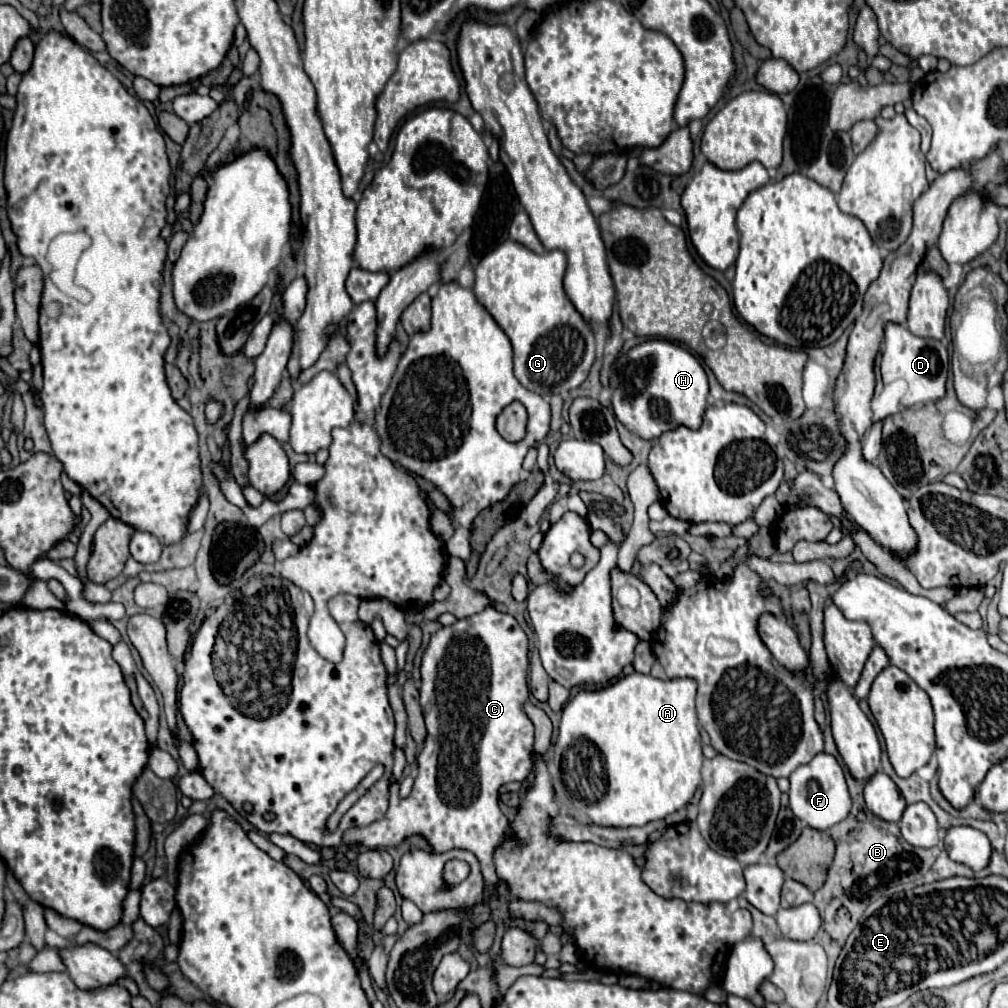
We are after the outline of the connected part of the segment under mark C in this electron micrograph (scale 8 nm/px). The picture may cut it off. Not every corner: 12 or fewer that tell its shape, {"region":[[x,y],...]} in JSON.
{"region":[[494,606],[422,656],[408,800],[344,832],[472,852],[510,836],[498,788],[534,762],[528,638]]}

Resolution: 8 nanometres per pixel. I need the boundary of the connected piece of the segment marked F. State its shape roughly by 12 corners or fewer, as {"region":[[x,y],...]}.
{"region":[[826,752],[792,772],[790,808],[830,830],[852,798],[838,760]]}

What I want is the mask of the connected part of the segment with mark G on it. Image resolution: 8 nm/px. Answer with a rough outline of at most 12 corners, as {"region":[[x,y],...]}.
{"region":[[506,240],[474,294],[538,394],[578,388],[596,360],[564,292],[566,256]]}

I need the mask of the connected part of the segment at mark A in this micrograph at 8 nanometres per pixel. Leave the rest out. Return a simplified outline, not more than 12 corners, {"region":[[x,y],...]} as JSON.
{"region":[[632,672],[564,706],[554,762],[592,824],[700,786],[692,678]]}

